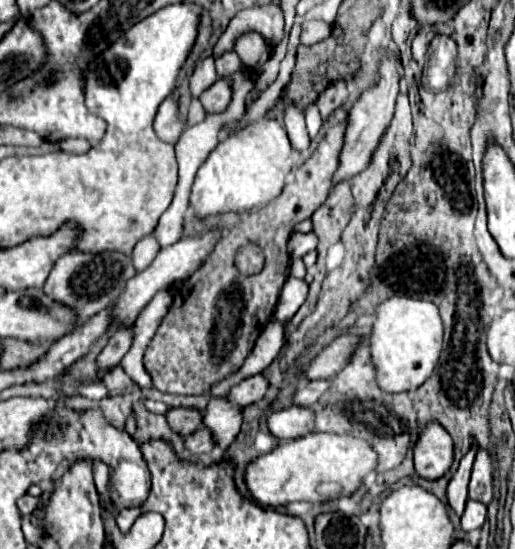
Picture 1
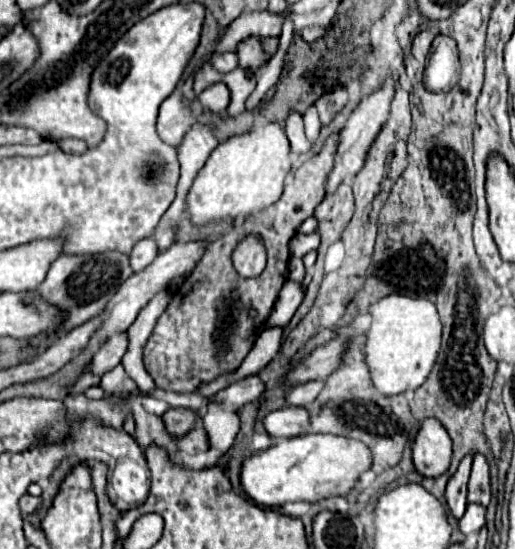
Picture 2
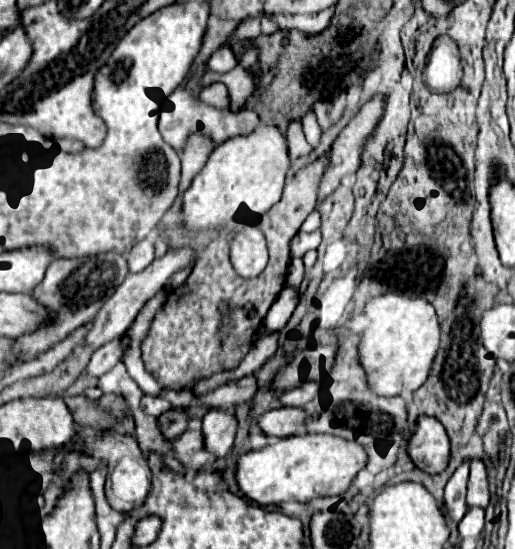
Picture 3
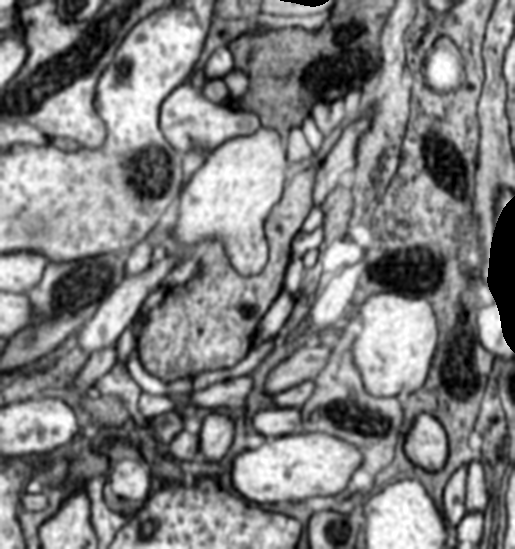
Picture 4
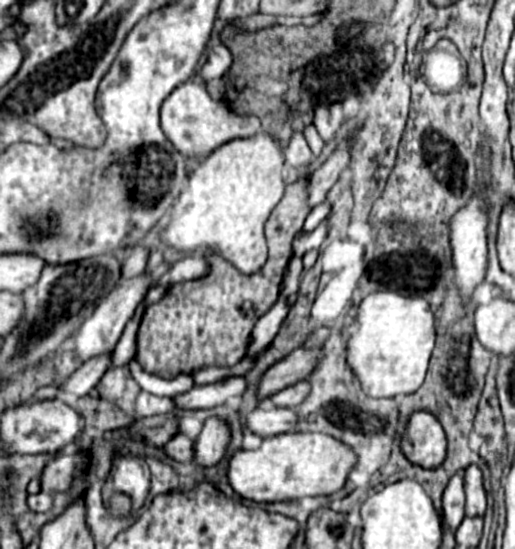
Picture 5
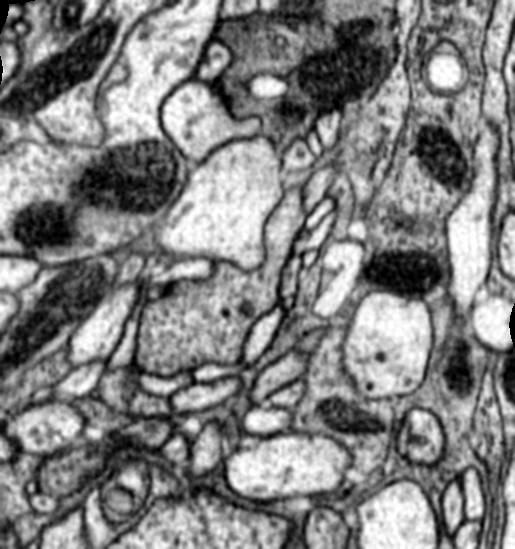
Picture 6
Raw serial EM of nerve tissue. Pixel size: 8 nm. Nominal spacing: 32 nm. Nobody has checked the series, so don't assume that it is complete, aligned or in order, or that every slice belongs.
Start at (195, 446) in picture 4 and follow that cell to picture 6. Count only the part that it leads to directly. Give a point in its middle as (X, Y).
(176, 450)

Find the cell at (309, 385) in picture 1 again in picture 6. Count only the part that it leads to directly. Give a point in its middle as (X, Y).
(287, 397)

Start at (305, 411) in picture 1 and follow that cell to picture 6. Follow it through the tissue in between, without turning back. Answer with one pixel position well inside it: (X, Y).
(259, 421)

